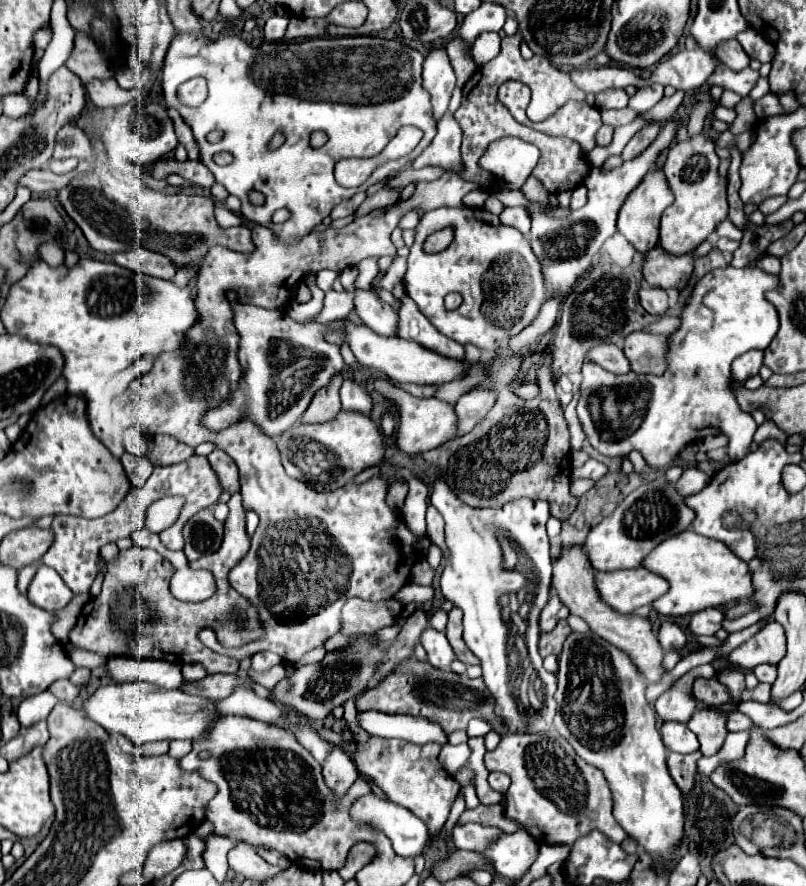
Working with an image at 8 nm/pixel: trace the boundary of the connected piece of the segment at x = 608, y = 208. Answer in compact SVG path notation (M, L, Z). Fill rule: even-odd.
M675 118L667 120L665 126L661 128L657 140L647 150L643 150L639 156L635 156L631 162L625 162L617 170L603 174L599 168L591 168L589 176L583 180L583 184L589 188L589 194L587 194L589 200L583 208L573 210L571 216L567 216L567 218L553 218L541 206L529 204L523 198L521 190L495 192L495 196L505 206L527 208L527 212L531 216L531 248L543 266L543 278L545 278L545 286L549 292L565 292L591 266L593 254L597 254L599 248L603 246L603 242L617 232L617 214L619 214L623 202L627 200L627 194L631 194L631 190L635 190L635 186L639 186L639 182L645 178L645 174L649 170L653 170L657 158L665 150L669 150L671 142L677 138L679 128L681 128L681 124Z

